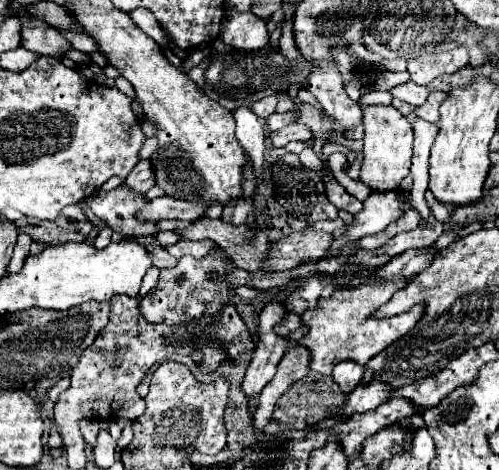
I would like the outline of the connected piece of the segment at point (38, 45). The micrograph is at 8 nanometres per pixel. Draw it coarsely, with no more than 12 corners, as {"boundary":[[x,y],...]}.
{"boundary":[[24,26],[22,46],[60,56],[70,42],[52,26]]}

